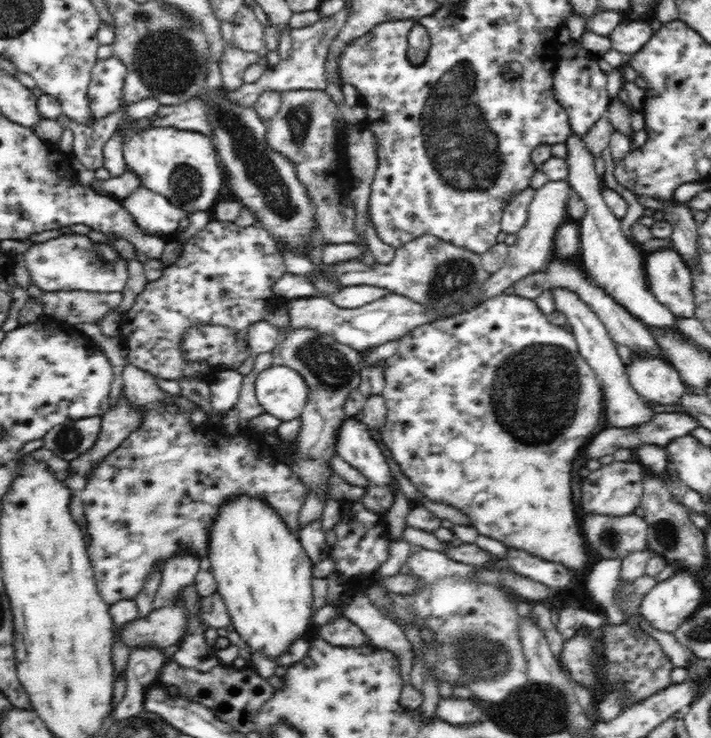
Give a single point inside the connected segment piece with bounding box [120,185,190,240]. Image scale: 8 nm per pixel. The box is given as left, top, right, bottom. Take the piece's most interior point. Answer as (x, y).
(155, 215)

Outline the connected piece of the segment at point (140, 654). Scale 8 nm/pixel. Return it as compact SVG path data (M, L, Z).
M136 646L130 650L125 670L126 692L123 699L111 712L113 722L136 716L144 712L146 688L155 682L160 669L169 662L162 648L153 646Z

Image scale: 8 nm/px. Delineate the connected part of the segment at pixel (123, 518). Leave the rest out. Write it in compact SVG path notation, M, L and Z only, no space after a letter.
M128 363L122 372L122 379L124 397L143 412L143 424L138 426L134 432L131 432L130 436L127 436L120 446L117 446L98 463L98 466L94 468L95 474L87 478L86 488L78 493L84 504L84 514L87 522L86 532L89 534L89 542L87 542L86 550L88 551L88 556L94 569L94 578L96 579L98 593L100 593L100 597L102 597L104 602L113 605L115 602L121 600L134 599L136 594L142 590L146 576L152 572L154 564L160 561L166 562L176 553L190 551L190 553L194 553L196 557L206 557L209 548L210 531L213 528L214 521L218 516L221 506L225 505L226 501L238 495L248 495L266 501L266 503L278 513L278 516L282 517L282 520L288 525L290 531L294 532L302 528L298 523L298 512L300 512L300 508L302 508L306 500L306 487L302 485L302 481L298 479L298 476L294 475L289 465L276 460L274 449L262 441L261 435L252 433L246 429L240 430L234 435L228 435L225 431L222 431L222 424L208 423L205 426L194 428L190 425L192 411L186 411L186 409L180 411L180 409L176 407L175 395L172 395L170 390L164 391L163 388L159 386L159 379L154 377L154 375Z

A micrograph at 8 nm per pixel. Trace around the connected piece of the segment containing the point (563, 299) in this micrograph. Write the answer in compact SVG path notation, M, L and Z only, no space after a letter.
M549 288L548 290L554 297L556 311L566 315L567 322L572 326L572 333L577 341L579 354L582 354L587 365L592 368L592 371L600 380L608 421L616 428L632 428L632 426L648 423L655 412L632 389L626 366L618 356L617 348L614 347L613 340L598 315L590 310L590 307L577 295L577 292L572 292L569 288Z

